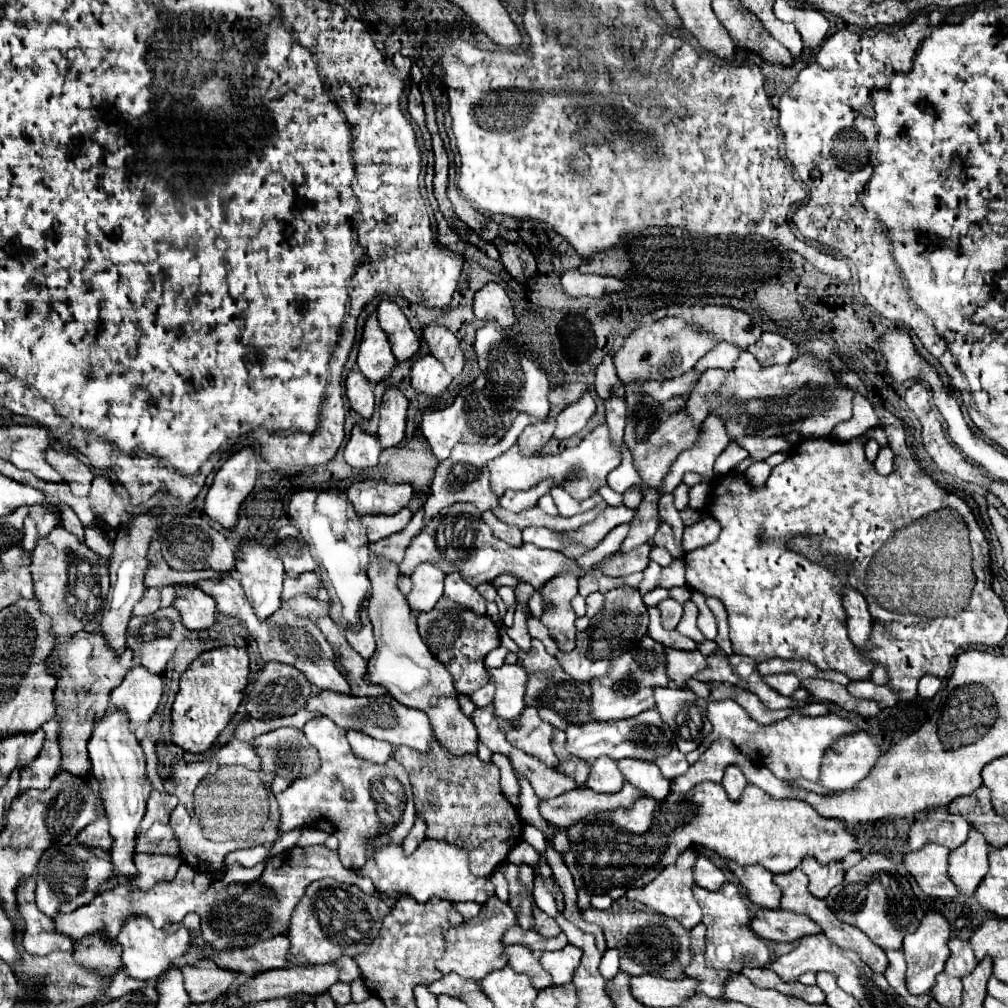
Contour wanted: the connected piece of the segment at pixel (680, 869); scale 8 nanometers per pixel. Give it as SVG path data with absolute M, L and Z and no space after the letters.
M682 852L676 860L676 864L666 866L650 884L646 884L644 888L636 890L636 900L640 900L642 904L646 904L648 908L656 910L658 914L664 916L672 916L676 920L680 920L680 924L684 928L694 928L700 920L702 920L702 910L696 906L696 900L692 896L692 886L694 882L694 874L692 874L692 866L694 866L696 858L688 852Z

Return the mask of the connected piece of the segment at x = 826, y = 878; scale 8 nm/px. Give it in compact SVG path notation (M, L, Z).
M804 858L800 864L802 872L810 878L810 894L816 898L826 898L828 892L838 886L844 878L844 866L842 862L832 862L828 866L816 862L816 858Z

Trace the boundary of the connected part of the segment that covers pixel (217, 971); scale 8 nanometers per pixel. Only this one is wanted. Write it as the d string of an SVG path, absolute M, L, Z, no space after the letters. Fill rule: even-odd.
M204 960L198 966L182 966L182 974L188 994L196 1004L214 1002L226 994L232 982L238 978L236 972L220 968L214 960Z

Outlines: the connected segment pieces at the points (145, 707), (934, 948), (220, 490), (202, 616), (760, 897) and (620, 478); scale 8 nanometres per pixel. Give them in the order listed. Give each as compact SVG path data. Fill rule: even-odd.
M134 666L120 686L112 690L110 702L128 710L130 728L138 730L150 720L162 698L162 680L158 674L144 670L144 666Z
M928 912L924 916L924 920L920 922L918 930L914 934L906 934L904 936L904 954L906 954L906 988L910 990L910 994L918 996L918 994L926 994L932 986L934 986L934 978L944 970L944 962L950 956L950 950L946 946L950 938L950 926L946 922L946 918L938 912Z
M244 448L226 460L224 466L216 472L214 484L206 494L204 508L214 522L220 522L224 528L234 528L238 508L254 488L258 476L256 464L254 448Z
M194 586L180 588L174 606L180 610L186 628L212 628L216 622L216 602Z
M728 862L728 866L738 878L738 882L746 888L746 894L754 904L760 904L764 908L778 908L780 888L772 882L772 872L756 864L736 866L736 862Z
M630 451L622 454L620 465L612 470L607 477L607 484L615 491L623 494L630 486L636 485L640 488L642 496L648 492L647 484L644 484L633 465L633 457Z

